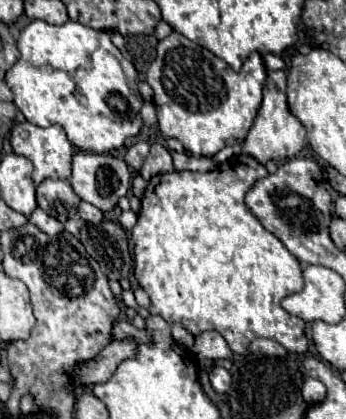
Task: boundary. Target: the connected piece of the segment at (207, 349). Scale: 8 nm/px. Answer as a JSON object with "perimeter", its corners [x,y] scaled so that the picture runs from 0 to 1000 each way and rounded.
{"perimeter":[[[598,790],[564,804],[564,823],[552,828],[552,842],[564,857],[662,857],[668,833],[656,814],[627,795],[627,790]]]}

